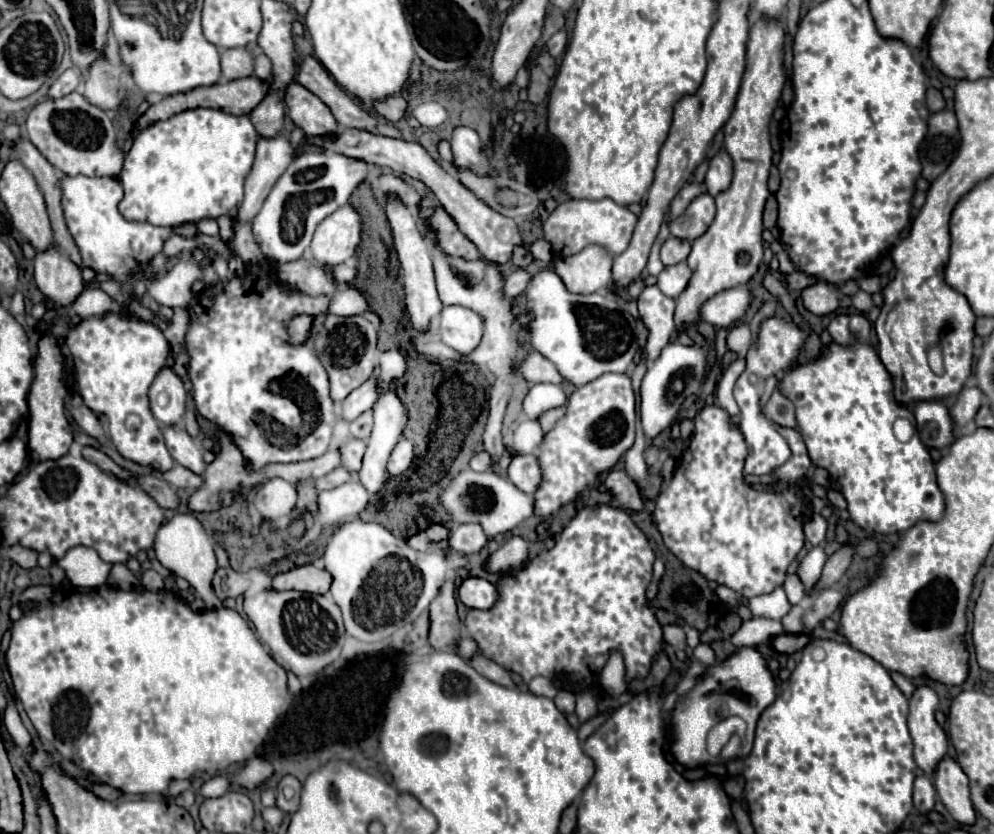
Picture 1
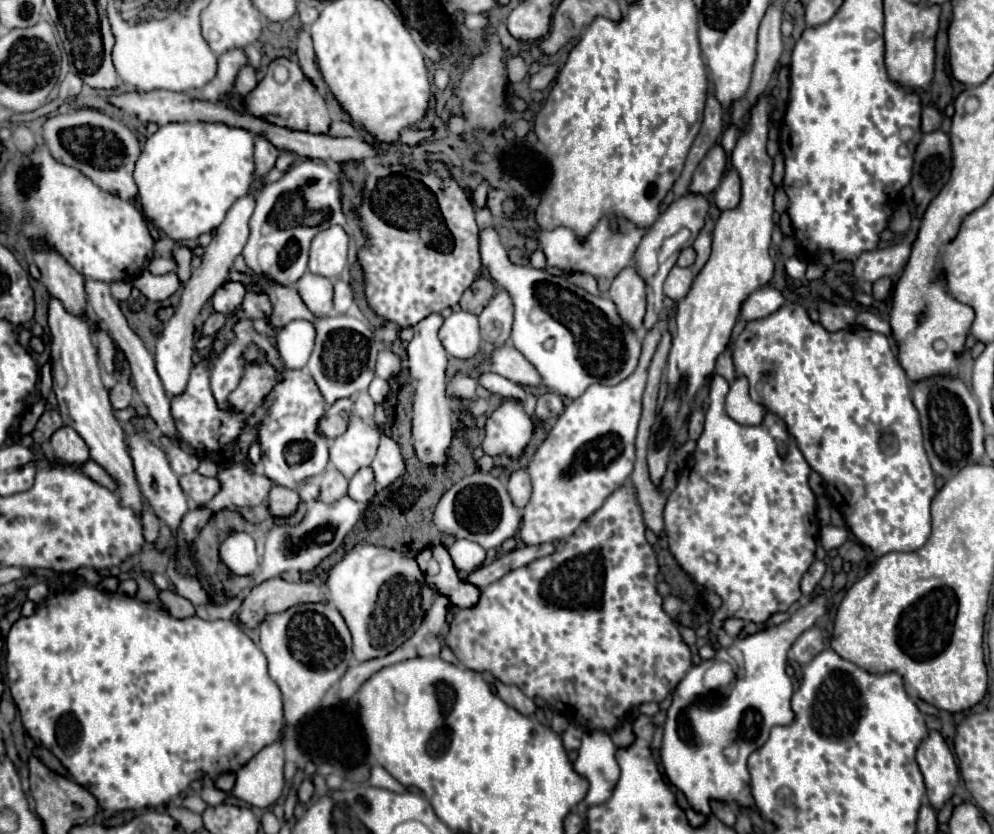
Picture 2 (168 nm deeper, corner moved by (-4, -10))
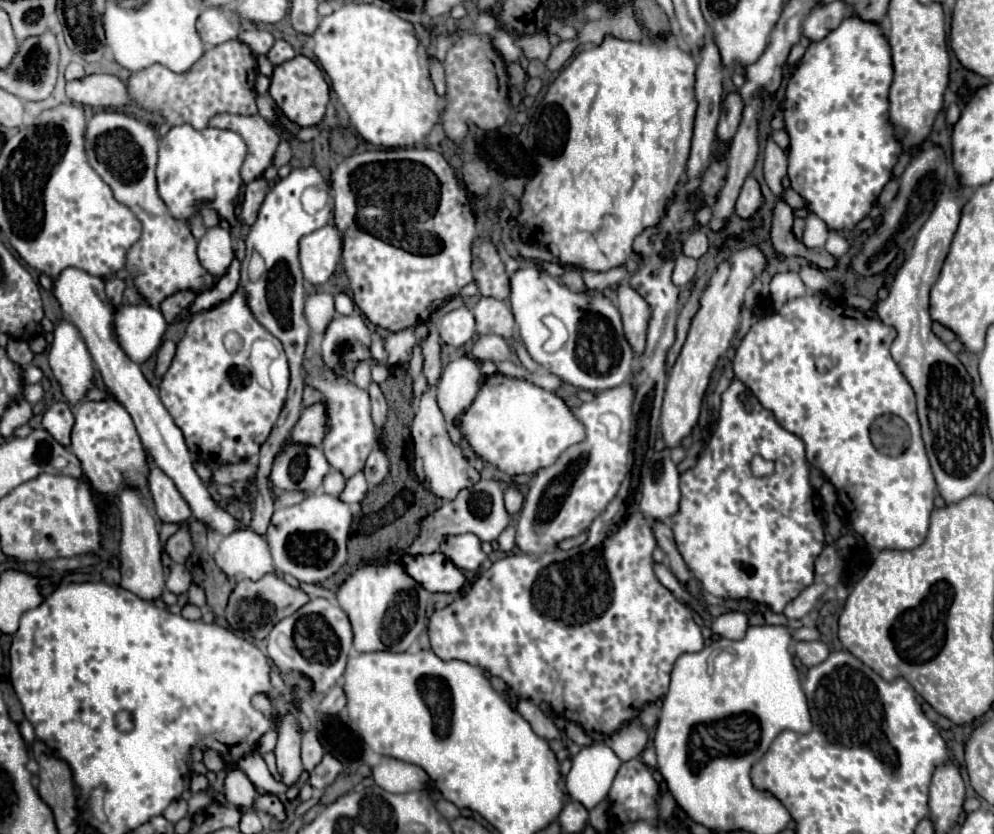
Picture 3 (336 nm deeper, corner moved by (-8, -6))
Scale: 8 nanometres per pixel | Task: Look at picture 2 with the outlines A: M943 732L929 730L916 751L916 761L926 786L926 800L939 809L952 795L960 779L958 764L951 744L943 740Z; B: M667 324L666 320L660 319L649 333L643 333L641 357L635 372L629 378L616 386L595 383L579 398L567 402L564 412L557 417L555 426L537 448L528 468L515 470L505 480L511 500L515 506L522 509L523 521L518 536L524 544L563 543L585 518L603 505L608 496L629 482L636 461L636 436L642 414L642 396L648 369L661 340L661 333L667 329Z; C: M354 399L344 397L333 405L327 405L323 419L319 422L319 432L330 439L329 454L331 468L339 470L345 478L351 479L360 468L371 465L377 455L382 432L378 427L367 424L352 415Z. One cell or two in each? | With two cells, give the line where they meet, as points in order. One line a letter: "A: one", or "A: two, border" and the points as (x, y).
A: one
B: two, border (527, 469), (530, 477), (531, 492), (528, 502), (522, 509)
C: two, border (352, 415), (349, 418), (346, 429), (330, 441)

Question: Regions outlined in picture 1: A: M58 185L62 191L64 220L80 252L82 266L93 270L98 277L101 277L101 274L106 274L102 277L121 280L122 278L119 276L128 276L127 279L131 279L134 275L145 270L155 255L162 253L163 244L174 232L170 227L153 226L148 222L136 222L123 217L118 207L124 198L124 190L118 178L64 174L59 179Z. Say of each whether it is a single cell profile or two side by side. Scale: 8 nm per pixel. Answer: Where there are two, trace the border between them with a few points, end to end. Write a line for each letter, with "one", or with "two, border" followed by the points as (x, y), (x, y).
A: one

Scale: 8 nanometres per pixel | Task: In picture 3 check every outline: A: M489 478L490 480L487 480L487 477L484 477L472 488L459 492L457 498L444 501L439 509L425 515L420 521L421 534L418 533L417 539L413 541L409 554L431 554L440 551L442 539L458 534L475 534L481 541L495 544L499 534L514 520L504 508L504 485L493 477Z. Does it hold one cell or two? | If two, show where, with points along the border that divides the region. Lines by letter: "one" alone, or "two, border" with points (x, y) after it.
A: one

